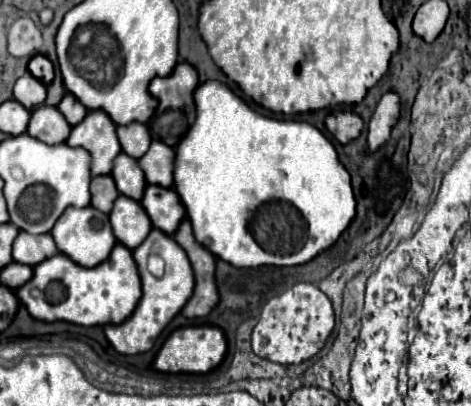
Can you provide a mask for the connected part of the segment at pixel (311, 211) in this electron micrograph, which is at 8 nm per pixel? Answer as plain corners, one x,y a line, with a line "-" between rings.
220,81
198,85
194,103
196,121
176,149
174,185
200,245
234,267
286,267
308,263
338,241
356,215
356,199
350,173
338,161
332,141
320,129
306,121
266,117

